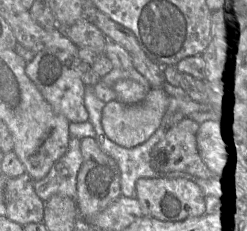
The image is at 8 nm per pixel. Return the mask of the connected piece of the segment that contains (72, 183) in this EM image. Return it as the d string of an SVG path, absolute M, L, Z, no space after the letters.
M71 137L66 153L53 165L49 173L43 179L33 181L36 194L44 202L54 195L75 199L77 195L77 176L82 164L83 156L80 149L80 139Z

